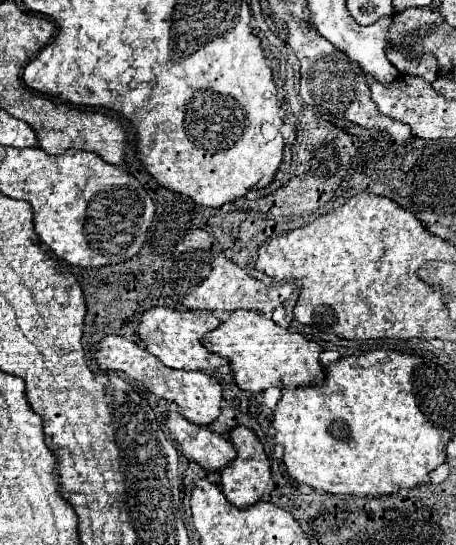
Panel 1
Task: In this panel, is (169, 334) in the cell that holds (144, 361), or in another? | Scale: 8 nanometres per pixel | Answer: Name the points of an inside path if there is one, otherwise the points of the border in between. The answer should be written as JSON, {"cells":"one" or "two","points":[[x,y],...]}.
{"cells":"two","points":[[140,343],[150,354],[159,358],[162,364],[170,368],[204,371],[214,374]]}

